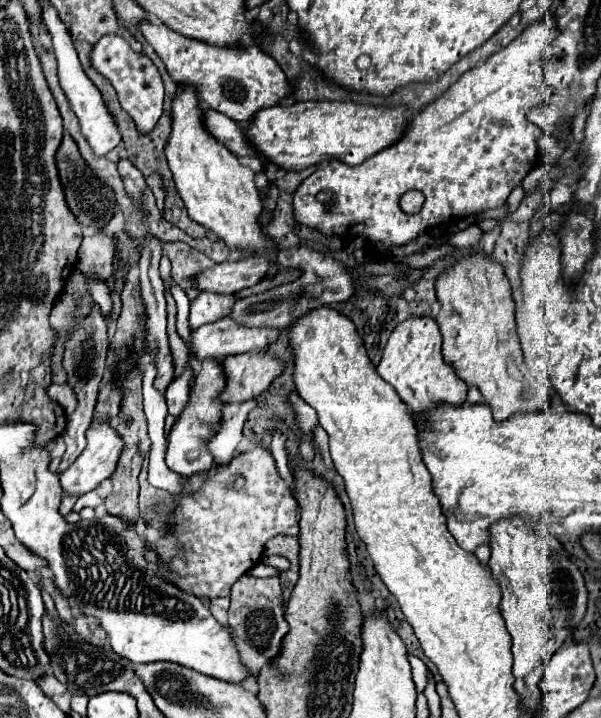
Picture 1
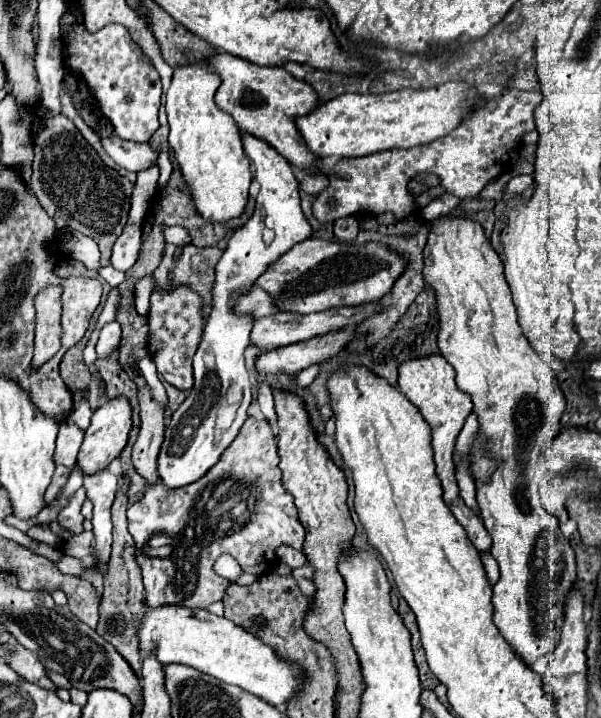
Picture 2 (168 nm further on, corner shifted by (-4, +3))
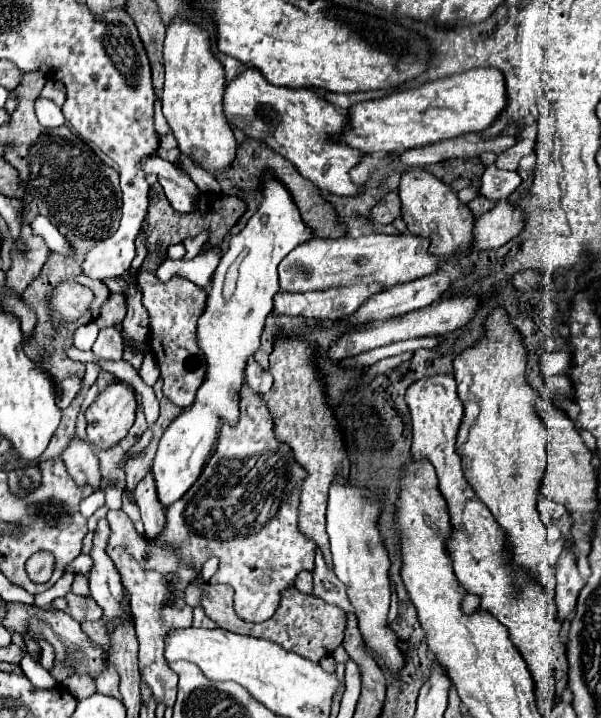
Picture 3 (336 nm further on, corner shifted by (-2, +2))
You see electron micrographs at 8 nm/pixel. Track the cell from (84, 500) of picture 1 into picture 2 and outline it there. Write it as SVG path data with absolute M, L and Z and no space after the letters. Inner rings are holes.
M80 488L80 490L72 496L70 504L68 504L68 506L60 512L60 516L58 516L58 522L60 522L64 528L72 530L74 534L82 532L82 522L84 522L84 516L82 516L80 508L82 508L84 500L86 500L86 490L84 490L84 488Z

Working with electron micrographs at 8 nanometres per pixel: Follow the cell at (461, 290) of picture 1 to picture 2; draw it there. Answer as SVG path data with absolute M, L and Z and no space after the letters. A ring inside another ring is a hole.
M440 218L428 236L424 248L424 280L436 292L440 332L438 348L440 354L456 370L456 384L462 392L468 392L478 414L480 432L490 440L490 454L500 460L498 472L492 474L490 484L476 484L476 498L480 516L488 534L492 536L492 556L500 564L500 580L494 584L494 624L514 648L516 656L524 664L536 662L540 656L550 656L552 644L544 640L550 622L544 618L550 606L564 606L566 596L576 584L576 556L566 538L562 538L558 520L540 504L536 468L540 454L548 448L550 440L558 432L558 422L564 412L564 394L556 382L552 368L538 358L530 348L518 324L516 306L508 288L502 260L490 246L484 230L478 222L464 218Z

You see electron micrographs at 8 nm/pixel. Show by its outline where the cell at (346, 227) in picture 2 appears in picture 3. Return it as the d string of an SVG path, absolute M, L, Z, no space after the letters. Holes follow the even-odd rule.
M264 173L260 207L248 225L236 237L232 237L228 251L222 255L212 279L212 287L208 289L206 311L198 319L198 345L204 351L208 363L206 381L198 389L194 405L184 409L182 415L164 431L158 453L154 457L152 475L156 481L158 501L164 507L178 501L200 477L206 459L212 455L218 441L222 421L230 425L238 421L238 391L244 381L244 367L248 357L252 357L260 345L266 315L274 305L274 293L280 291L276 269L292 249L296 249L300 243L306 243L310 237L312 231L304 225L290 193L286 193L284 185L270 173ZM240 257L242 263L236 291L232 297L224 299L224 277L230 265Z

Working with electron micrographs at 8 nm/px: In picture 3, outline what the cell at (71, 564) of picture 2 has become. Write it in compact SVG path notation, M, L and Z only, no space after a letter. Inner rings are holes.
M76 575L74 577L74 583L72 583L72 593L80 595L80 597L90 597L90 591L88 591L88 577L84 575Z

